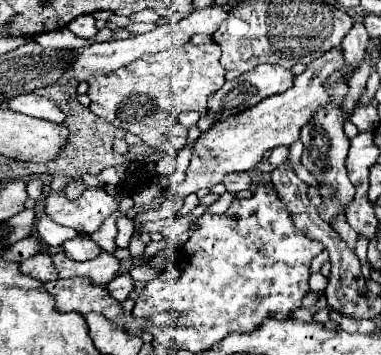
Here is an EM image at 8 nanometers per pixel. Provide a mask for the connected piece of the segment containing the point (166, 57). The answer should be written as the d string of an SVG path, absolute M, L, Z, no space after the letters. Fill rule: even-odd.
M185 43L179 49L171 49L171 51L161 51L155 55L145 55L137 61L133 61L131 65L125 65L105 77L93 77L89 81L89 99L91 99L91 107L95 111L95 115L99 115L101 119L113 123L115 127L121 127L137 137L141 137L147 145L151 145L153 149L161 151L163 157L157 161L157 169L155 173L159 175L173 175L175 173L175 161L171 157L175 157L173 149L167 149L165 143L159 143L159 137L169 129L169 121L177 121L179 113L183 111L191 111L191 107L207 107L207 97L217 91L223 83L225 83L225 69L219 65L219 55L221 49L215 43L203 43L203 45L191 45Z

